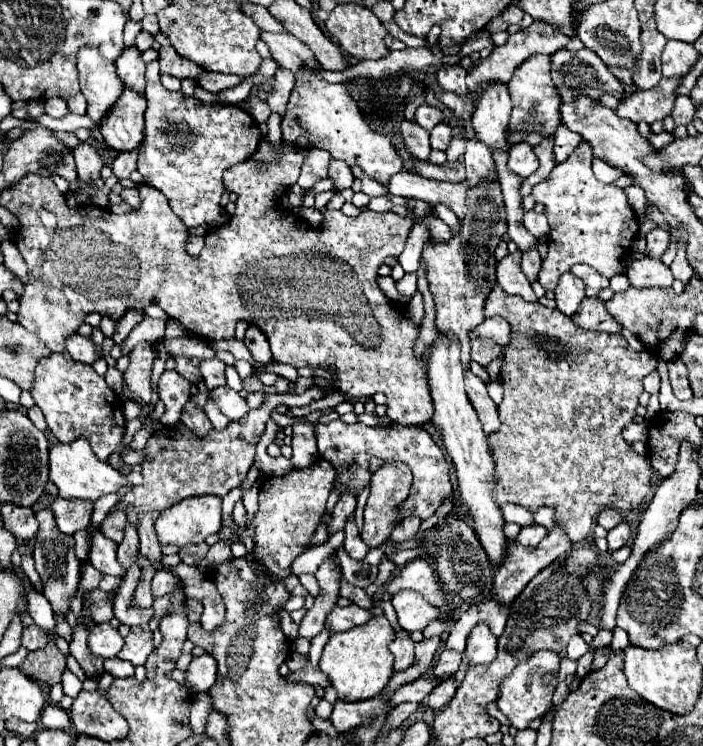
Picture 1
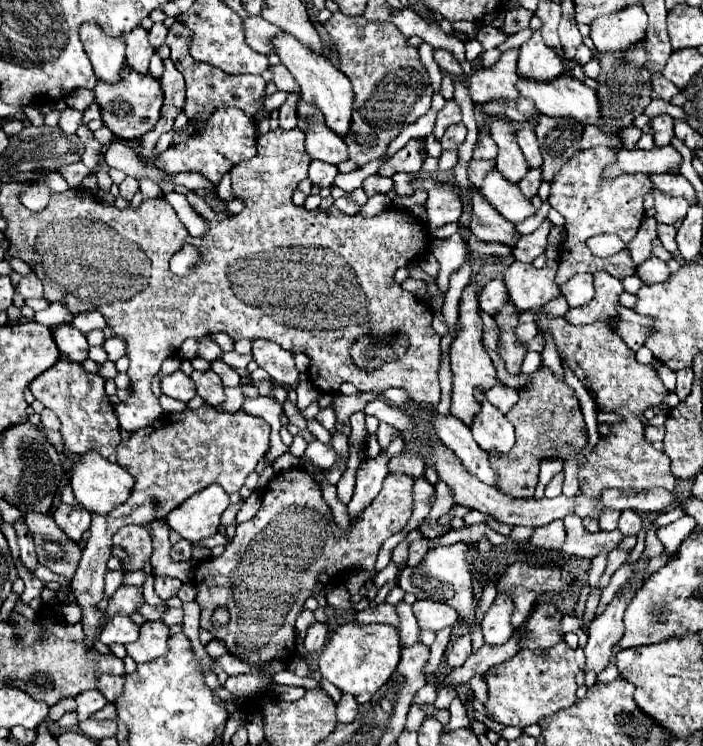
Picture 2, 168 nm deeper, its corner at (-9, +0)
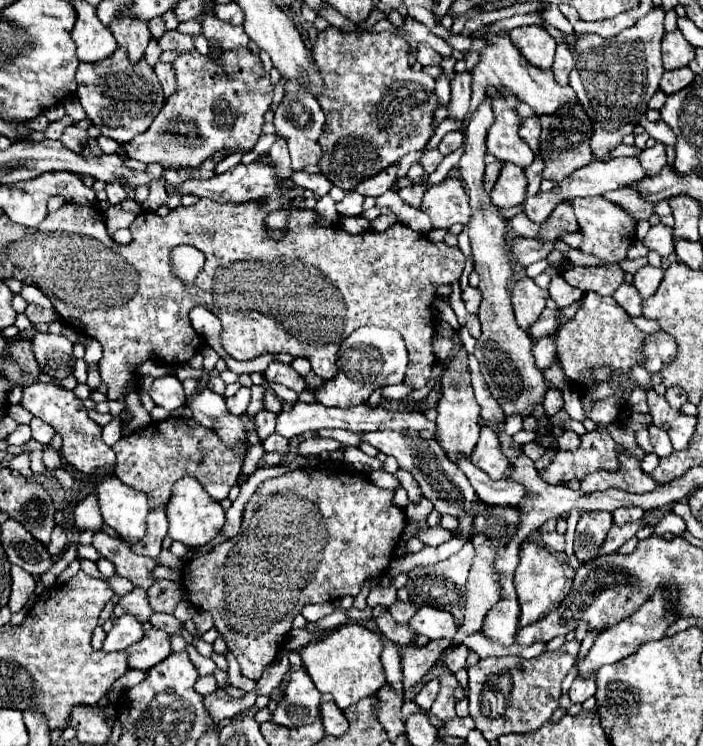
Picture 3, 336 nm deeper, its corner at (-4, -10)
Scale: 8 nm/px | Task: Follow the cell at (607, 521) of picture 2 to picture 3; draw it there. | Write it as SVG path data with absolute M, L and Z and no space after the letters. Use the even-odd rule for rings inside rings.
M609 512L581 514L577 522L575 548L573 548L579 562L589 562L591 558L597 556L597 550L601 548L601 542L605 542L605 536L611 526L613 526L613 518Z

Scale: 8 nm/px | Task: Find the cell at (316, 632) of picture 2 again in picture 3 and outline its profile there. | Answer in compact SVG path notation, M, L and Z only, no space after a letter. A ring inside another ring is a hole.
M303 666L299 670L291 670L289 674L289 684L285 688L283 698L277 702L277 710L273 712L271 722L287 728L313 724L317 720L321 692L313 686Z

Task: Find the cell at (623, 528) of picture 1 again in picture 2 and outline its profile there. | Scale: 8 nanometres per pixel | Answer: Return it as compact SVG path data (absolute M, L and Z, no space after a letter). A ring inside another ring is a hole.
M634 510L622 512L618 530L620 530L624 536L636 536L636 534L640 532L640 528L642 528L642 520L640 520L640 516L638 516Z

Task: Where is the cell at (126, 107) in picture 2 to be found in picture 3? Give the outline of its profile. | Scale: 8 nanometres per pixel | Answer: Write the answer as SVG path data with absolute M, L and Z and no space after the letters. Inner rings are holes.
M117 48L105 62L79 64L77 98L93 126L97 126L103 136L109 136L119 144L127 144L137 134L145 132L165 102L161 84L157 82L157 76L145 58L133 64L121 48Z

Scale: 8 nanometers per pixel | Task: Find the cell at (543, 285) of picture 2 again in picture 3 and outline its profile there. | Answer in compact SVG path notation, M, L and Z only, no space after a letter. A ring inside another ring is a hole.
M523 278L515 282L513 306L515 306L515 318L519 328L529 330L531 324L537 322L537 318L545 310L547 298L549 298L549 292L539 288L531 278Z

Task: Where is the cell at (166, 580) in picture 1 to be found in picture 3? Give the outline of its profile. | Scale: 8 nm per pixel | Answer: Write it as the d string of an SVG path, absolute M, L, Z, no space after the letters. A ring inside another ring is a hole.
M159 580L149 588L149 602L155 612L173 614L175 606L181 600L181 586L171 580Z

